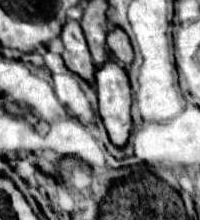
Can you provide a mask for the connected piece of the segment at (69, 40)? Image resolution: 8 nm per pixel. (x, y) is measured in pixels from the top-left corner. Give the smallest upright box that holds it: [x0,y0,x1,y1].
[60,21,94,85]

